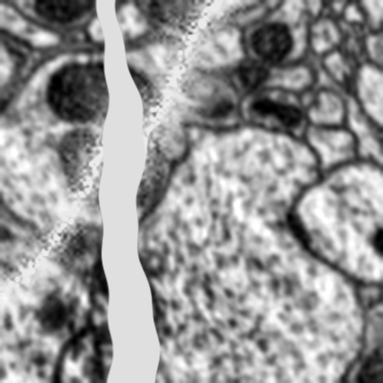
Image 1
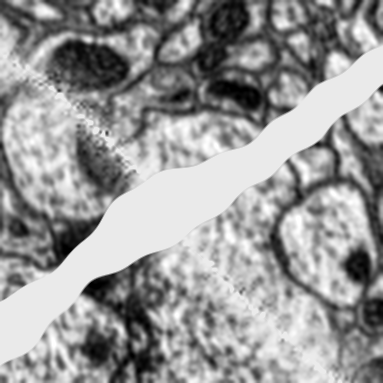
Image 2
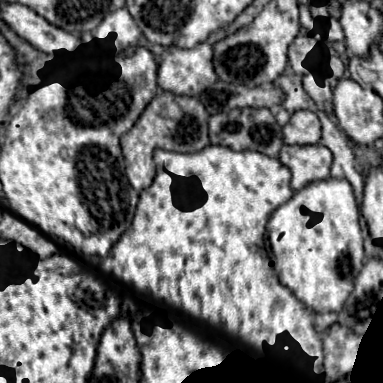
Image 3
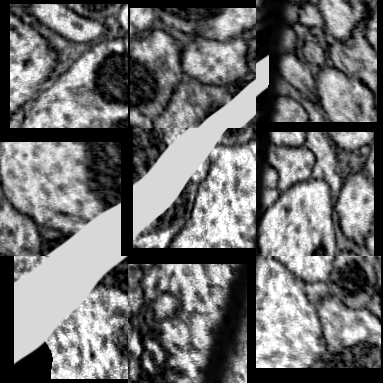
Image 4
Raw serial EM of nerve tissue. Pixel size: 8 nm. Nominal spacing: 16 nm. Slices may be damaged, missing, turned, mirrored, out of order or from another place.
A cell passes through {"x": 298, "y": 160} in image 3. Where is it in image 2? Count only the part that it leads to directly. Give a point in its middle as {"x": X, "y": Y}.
{"x": 313, "y": 163}

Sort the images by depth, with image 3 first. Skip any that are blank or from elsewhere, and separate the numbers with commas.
3, 4, 1, 2

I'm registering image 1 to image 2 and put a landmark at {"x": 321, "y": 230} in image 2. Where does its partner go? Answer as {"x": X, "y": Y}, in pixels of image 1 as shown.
{"x": 346, "y": 207}

